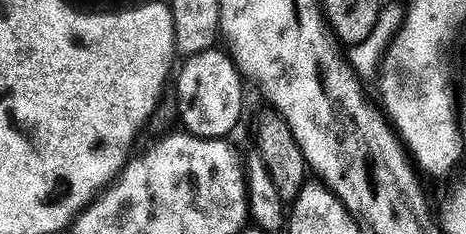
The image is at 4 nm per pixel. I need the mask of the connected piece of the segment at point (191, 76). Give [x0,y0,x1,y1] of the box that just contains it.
[175,49,243,139]

